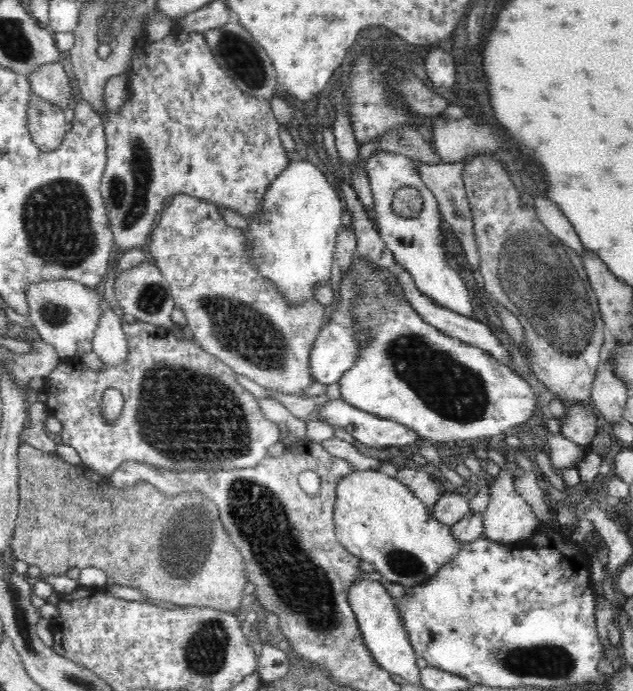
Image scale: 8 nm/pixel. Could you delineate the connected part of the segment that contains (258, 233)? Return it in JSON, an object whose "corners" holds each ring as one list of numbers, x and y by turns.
{"corners":[[296,157,268,188,267,198,264,199,260,212,247,219,247,227,241,232,248,237,248,241,252,241,251,252,254,252,255,268,273,284,278,285,279,292,282,292,292,305,296,305,300,300,310,300,313,298,312,290,316,288,316,284,328,282,336,240,343,228,343,212,340,198,324,178,324,174,306,159]]}

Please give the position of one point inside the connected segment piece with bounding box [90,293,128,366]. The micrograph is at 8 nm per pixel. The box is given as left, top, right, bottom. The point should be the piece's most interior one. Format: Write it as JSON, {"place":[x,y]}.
{"place":[109,342]}

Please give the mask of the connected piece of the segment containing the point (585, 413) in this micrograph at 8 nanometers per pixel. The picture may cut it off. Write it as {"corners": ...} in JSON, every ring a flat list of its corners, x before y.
{"corners":[[576,404,570,408,568,418,562,422,562,434,580,447,588,447,592,444,594,434,598,432,598,410,590,412,586,406]]}

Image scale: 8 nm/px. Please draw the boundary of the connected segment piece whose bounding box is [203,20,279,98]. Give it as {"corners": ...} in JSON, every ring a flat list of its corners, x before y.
{"corners":[[236,20,218,28,211,28,203,32,203,35,218,64,241,91,254,94,254,98,255,96,270,98,274,94,279,82,272,61,268,58,264,48,252,38,248,31,241,28]]}

